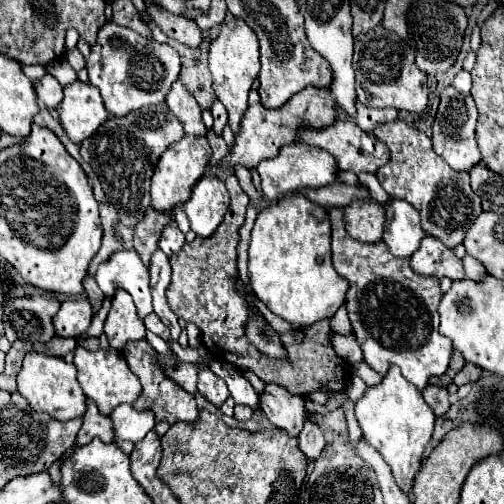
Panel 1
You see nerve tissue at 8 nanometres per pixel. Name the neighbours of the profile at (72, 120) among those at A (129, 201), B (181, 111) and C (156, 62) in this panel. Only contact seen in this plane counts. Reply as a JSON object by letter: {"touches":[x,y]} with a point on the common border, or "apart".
{"A":{"touches":[96,130]},"B":"apart","C":{"touches":[101,97]}}

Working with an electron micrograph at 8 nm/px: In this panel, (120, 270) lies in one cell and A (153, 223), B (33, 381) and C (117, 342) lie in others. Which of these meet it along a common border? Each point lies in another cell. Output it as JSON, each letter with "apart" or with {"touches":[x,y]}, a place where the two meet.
{"A":{"touches":[140,257]},"B":"apart","C":{"touches":[132,299]}}

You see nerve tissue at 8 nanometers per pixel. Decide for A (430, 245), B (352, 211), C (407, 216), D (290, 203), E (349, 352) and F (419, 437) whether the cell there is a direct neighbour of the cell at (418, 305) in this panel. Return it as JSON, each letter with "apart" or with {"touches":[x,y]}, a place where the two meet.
{"A":{"touches":[419,273]},"B":{"touches":[351,236]},"C":{"touches":[394,254]},"D":{"touches":[331,258]},"E":{"touches":[359,346]},"F":{"touches":[403,376]}}

